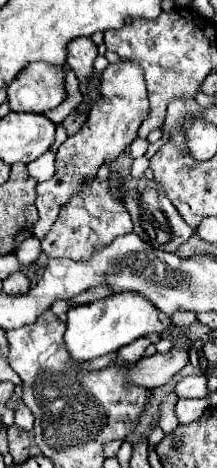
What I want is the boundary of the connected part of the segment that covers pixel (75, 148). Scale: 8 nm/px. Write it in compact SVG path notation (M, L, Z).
M119 60L117 64L109 64L101 74L99 96L91 104L87 122L77 134L69 136L59 146L55 156L55 166L57 166L55 176L37 186L35 206L39 210L39 220L35 222L33 234L39 240L49 232L51 224L57 220L59 208L77 192L79 182L93 178L105 160L117 158L137 138L137 130L147 118L147 112L149 112L149 100L143 80L143 68L139 68L135 60Z

